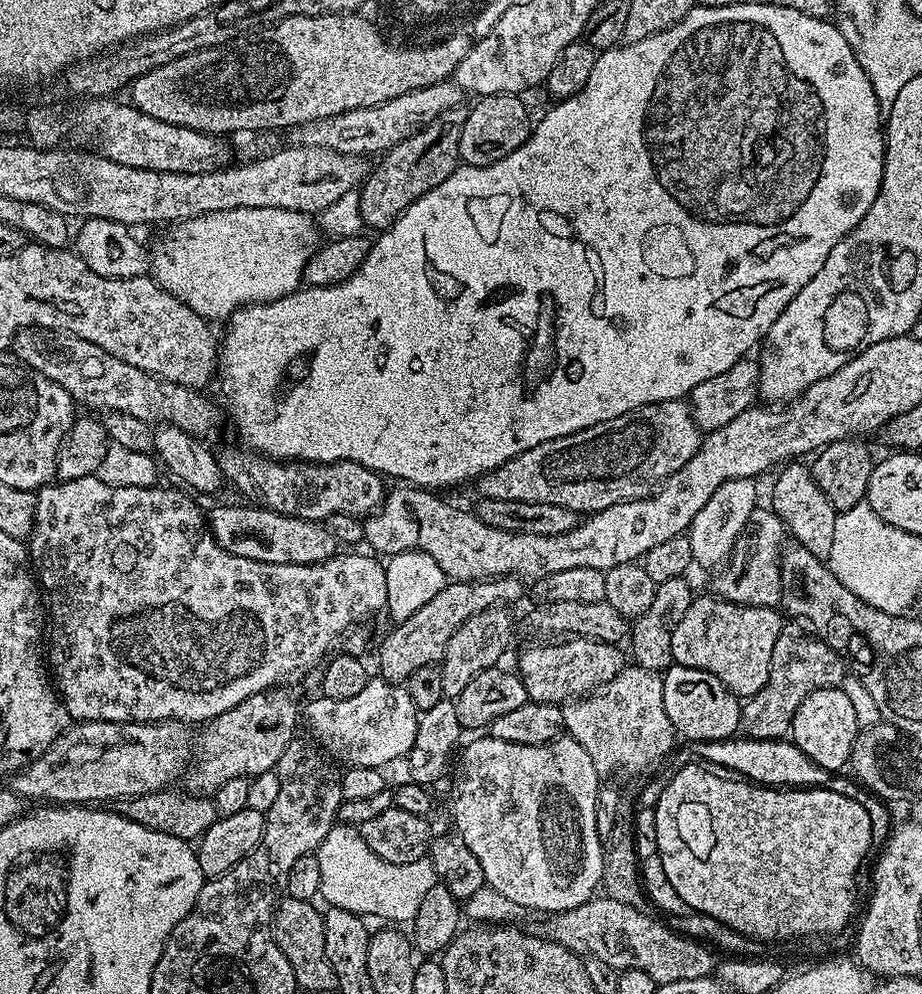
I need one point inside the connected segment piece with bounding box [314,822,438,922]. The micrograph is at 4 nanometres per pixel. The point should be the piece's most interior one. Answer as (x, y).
(353, 878)

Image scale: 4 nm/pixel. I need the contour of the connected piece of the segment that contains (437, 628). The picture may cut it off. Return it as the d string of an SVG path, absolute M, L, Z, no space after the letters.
M497 576L487 580L457 580L448 582L426 606L411 614L410 618L392 628L393 632L380 644L379 675L385 680L404 682L414 670L444 659L446 642L474 614L487 608L512 606L524 592L525 581L518 576Z

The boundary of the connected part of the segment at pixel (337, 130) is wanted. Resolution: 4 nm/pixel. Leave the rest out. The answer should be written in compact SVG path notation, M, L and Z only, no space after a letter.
M451 79L438 82L434 86L422 86L418 90L410 90L410 94L398 94L398 98L390 98L390 102L382 102L378 106L359 108L343 112L341 116L327 116L324 120L316 120L313 124L303 125L303 143L337 148L342 154L367 157L368 152L383 154L398 142L410 138L418 130L422 130L430 122L438 118L438 114L446 114L446 110L459 108L465 103L466 94Z

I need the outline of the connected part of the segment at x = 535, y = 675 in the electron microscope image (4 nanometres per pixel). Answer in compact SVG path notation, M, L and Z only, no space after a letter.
M586 636L561 640L564 640L561 644L536 644L521 654L518 675L520 681L526 686L529 700L563 705L565 702L583 698L609 684L626 666L626 656L624 660L623 654L619 652L621 649L615 644L607 644L601 640L589 640Z

